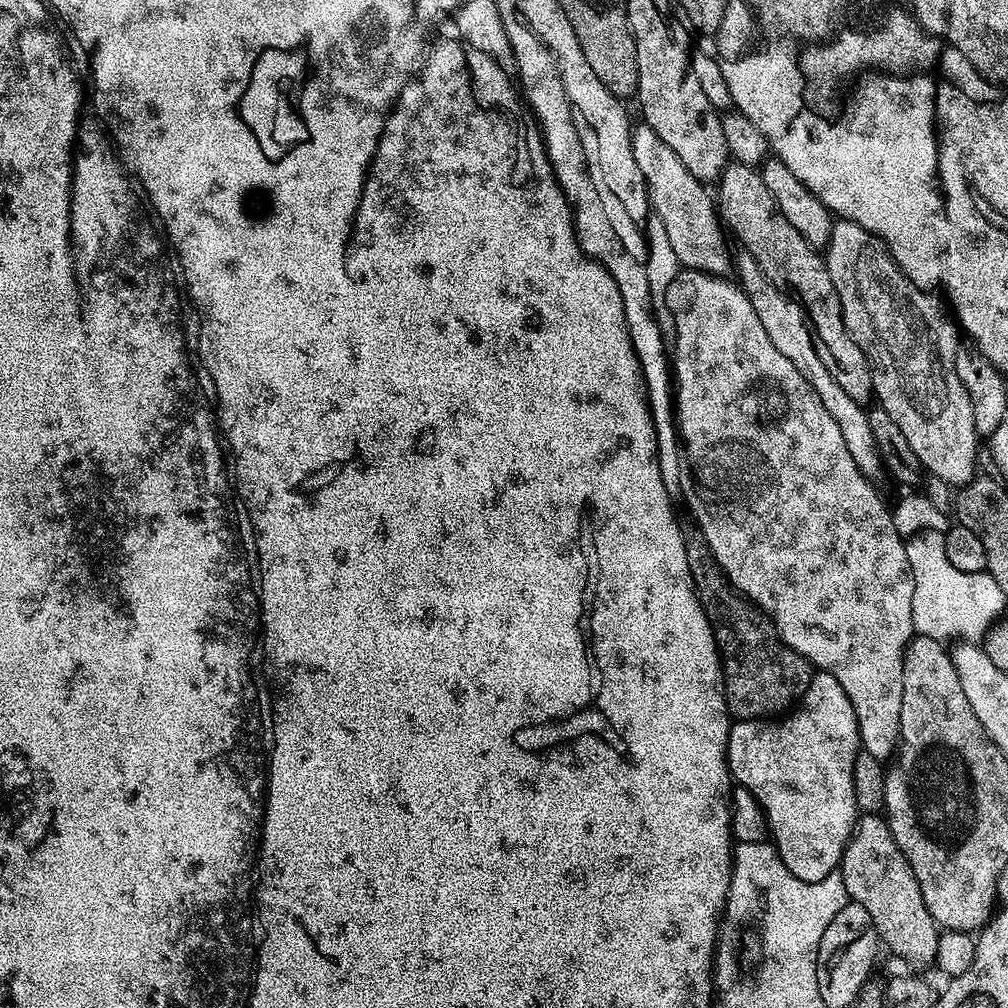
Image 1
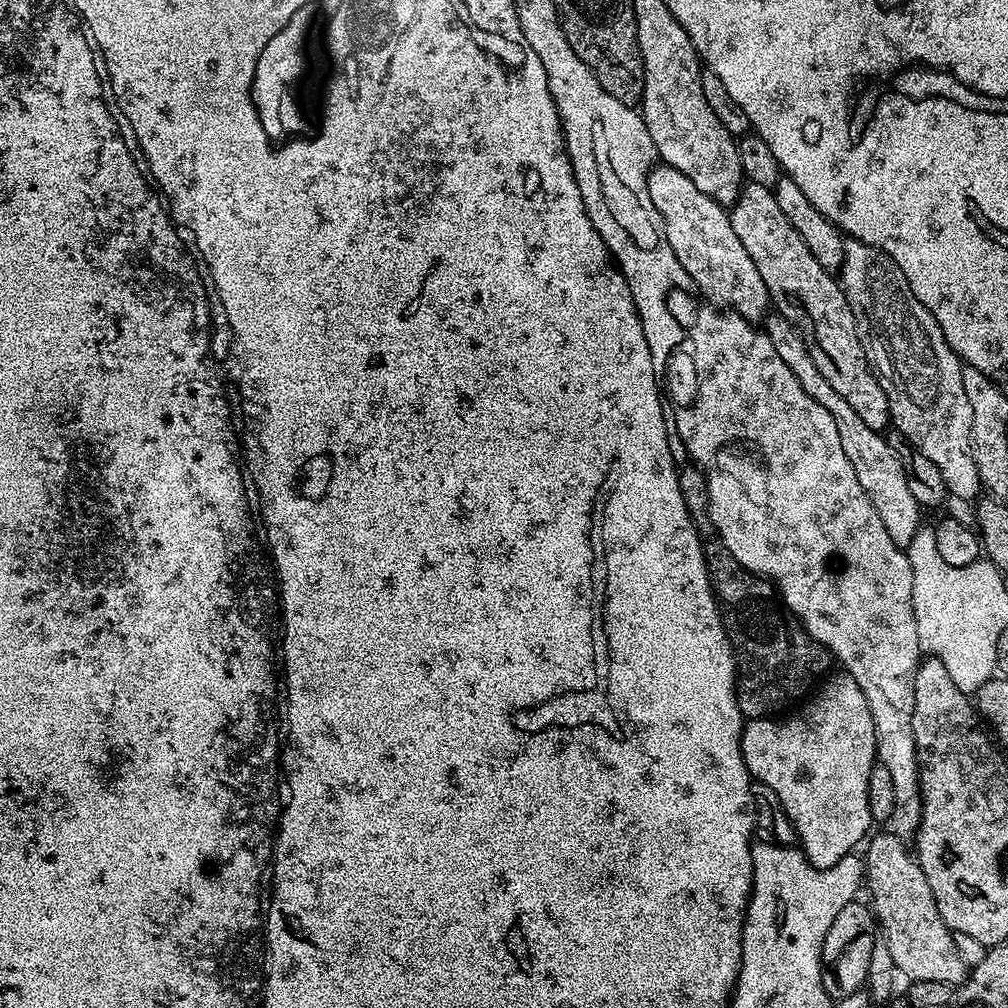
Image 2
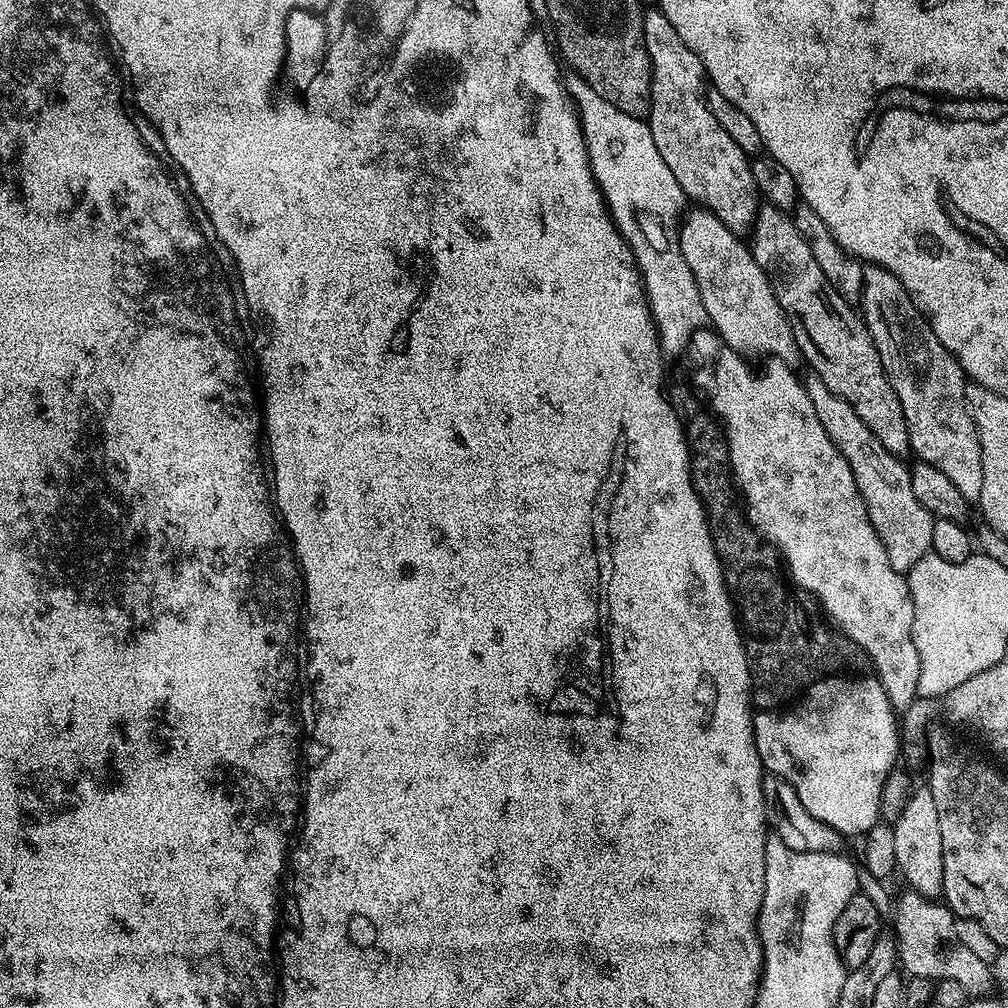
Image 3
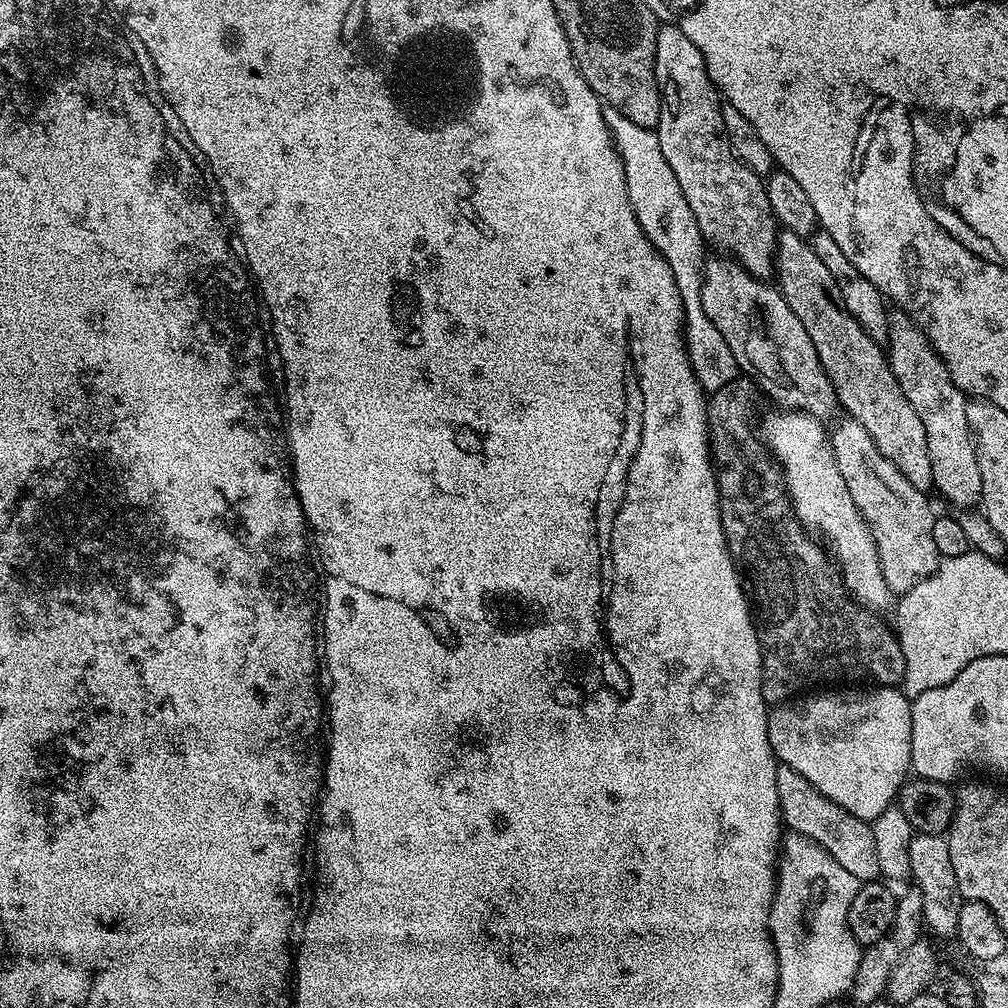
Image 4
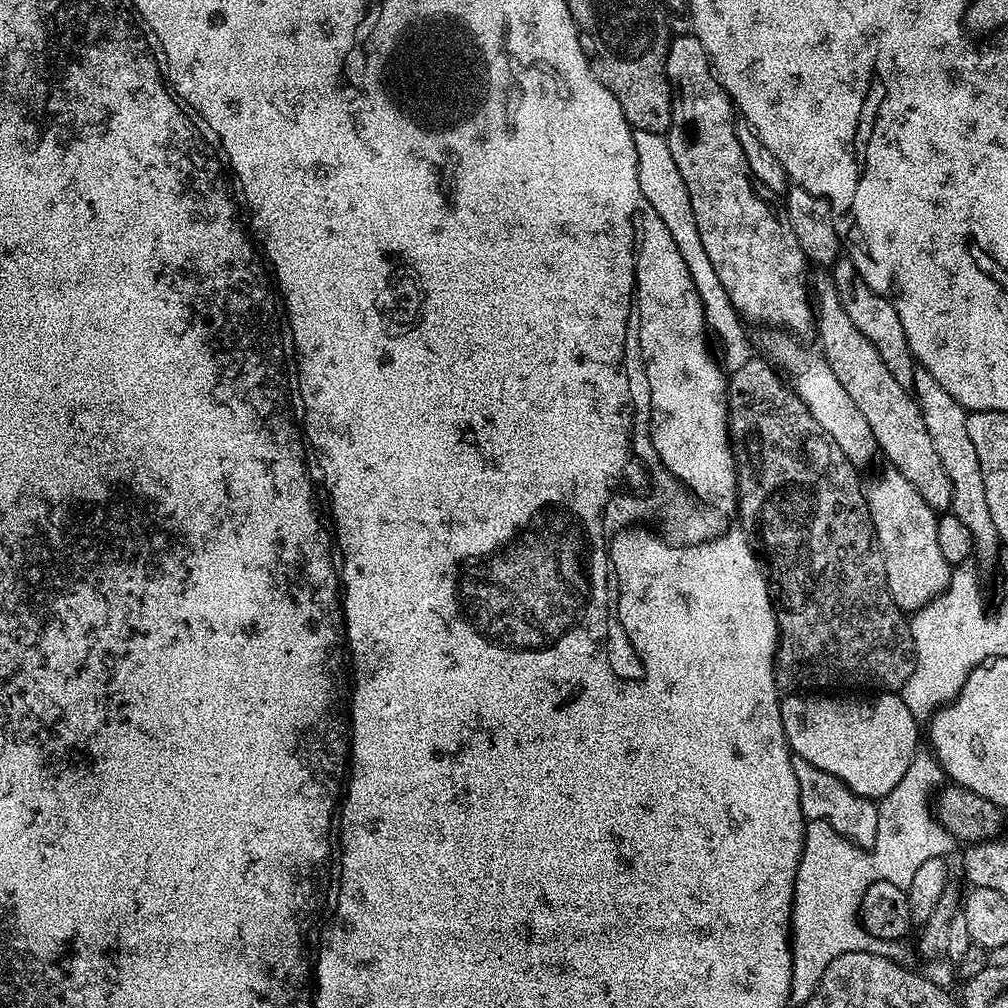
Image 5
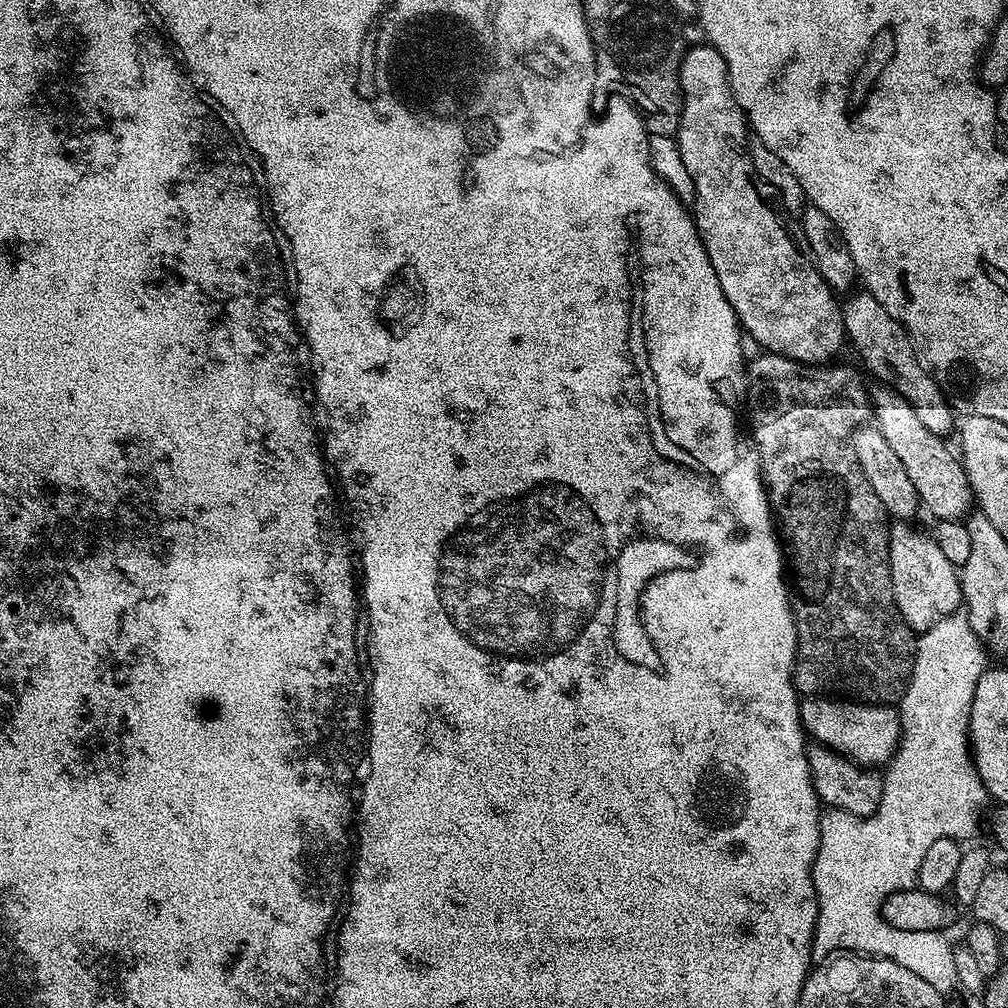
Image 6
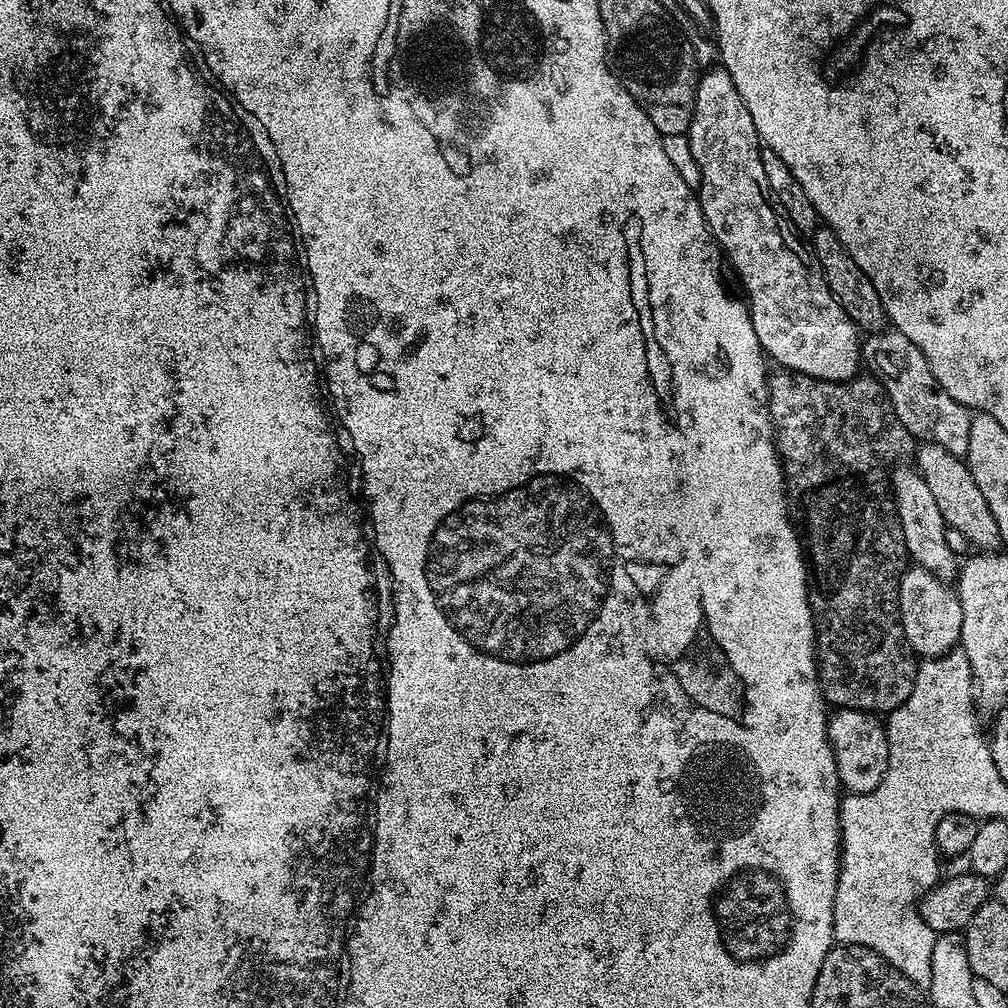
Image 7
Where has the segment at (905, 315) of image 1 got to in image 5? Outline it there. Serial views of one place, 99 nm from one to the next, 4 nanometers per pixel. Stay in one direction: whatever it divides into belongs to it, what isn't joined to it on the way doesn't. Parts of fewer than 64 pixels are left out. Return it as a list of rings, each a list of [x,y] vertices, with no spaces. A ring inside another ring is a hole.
[[[917,367],[912,374],[911,391],[914,393],[916,405],[920,408],[922,422],[926,422],[926,430],[934,442],[934,450],[938,450],[938,458],[942,458],[942,467],[946,469],[946,478],[952,483],[951,515],[962,518],[962,523],[970,530],[976,543],[974,552],[984,560],[995,561],[1002,547],[998,530],[994,526],[994,518],[990,518],[990,505],[986,502],[986,485],[982,483],[982,470],[978,466],[978,453],[974,450],[974,442],[970,442],[970,434],[966,430],[968,412],[934,378],[922,367]]]

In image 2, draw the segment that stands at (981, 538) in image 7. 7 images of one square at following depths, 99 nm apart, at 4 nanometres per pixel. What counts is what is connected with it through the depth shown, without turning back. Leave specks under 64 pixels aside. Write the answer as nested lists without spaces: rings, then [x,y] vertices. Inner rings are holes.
[[[751,182],[745,183],[739,198],[730,205],[728,217],[734,226],[734,234],[738,234],[738,242],[742,242],[742,246],[746,246],[746,254],[750,254],[754,266],[758,266],[758,274],[762,274],[762,282],[766,282],[769,301],[779,315],[785,316],[790,323],[799,328],[800,335],[808,344],[810,358],[814,358],[814,366],[818,366],[818,370],[822,370],[822,378],[826,378],[826,382],[830,382],[830,386],[834,386],[834,390],[838,390],[838,394],[842,394],[842,398],[846,398],[846,402],[850,402],[850,406],[857,412],[858,418],[862,418],[862,422],[866,422],[866,426],[870,426],[870,430],[883,433],[892,424],[890,402],[886,398],[886,390],[882,390],[880,378],[876,375],[868,354],[864,350],[860,332],[856,329],[856,319],[837,277],[822,266],[818,266],[814,254],[810,254],[810,246],[806,246],[806,242],[802,242],[802,234],[798,234],[798,230],[794,230],[794,226],[790,226],[790,218],[786,218],[786,214],[782,214],[773,189]]]

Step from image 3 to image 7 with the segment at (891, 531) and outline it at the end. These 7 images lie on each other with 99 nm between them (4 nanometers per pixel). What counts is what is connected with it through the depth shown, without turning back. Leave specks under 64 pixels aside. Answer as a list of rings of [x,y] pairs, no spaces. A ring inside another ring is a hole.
[[[912,566],[900,579],[900,625],[908,645],[920,658],[944,656],[960,644],[962,606],[959,595],[927,568]]]

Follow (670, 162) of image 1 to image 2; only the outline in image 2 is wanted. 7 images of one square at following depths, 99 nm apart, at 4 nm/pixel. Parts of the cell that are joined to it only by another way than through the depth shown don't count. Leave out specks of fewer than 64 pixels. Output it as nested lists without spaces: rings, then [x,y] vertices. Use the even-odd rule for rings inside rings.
[[[666,163],[653,167],[648,174],[650,198],[664,220],[664,233],[674,250],[674,258],[682,262],[689,281],[700,287],[707,303],[713,308],[737,312],[742,318],[760,322],[769,315],[770,301],[766,282],[758,274],[758,266],[746,254],[746,246],[738,242],[725,205],[714,202],[686,174]]]

